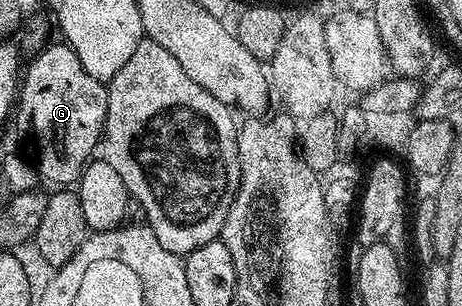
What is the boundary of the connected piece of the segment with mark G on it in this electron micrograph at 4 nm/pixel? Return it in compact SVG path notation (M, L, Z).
M66 43L59 45L48 44L40 48L39 53L26 66L21 77L21 88L17 102L17 119L25 128L31 129L35 136L35 159L40 178L45 182L52 181L55 187L71 187L78 182L84 169L96 156L101 145L103 127L107 123L107 85L102 81L93 79L85 67L81 67L81 59L71 50Z

